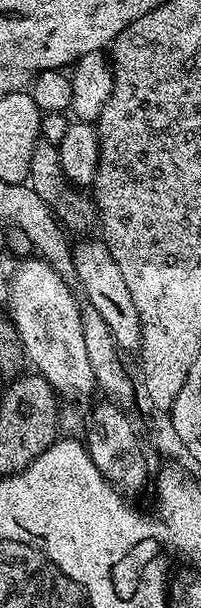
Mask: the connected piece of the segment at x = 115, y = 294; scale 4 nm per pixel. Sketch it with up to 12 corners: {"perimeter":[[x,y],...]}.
{"perimeter":[[98,237],[75,242],[73,268],[120,351],[138,351],[141,316]]}

